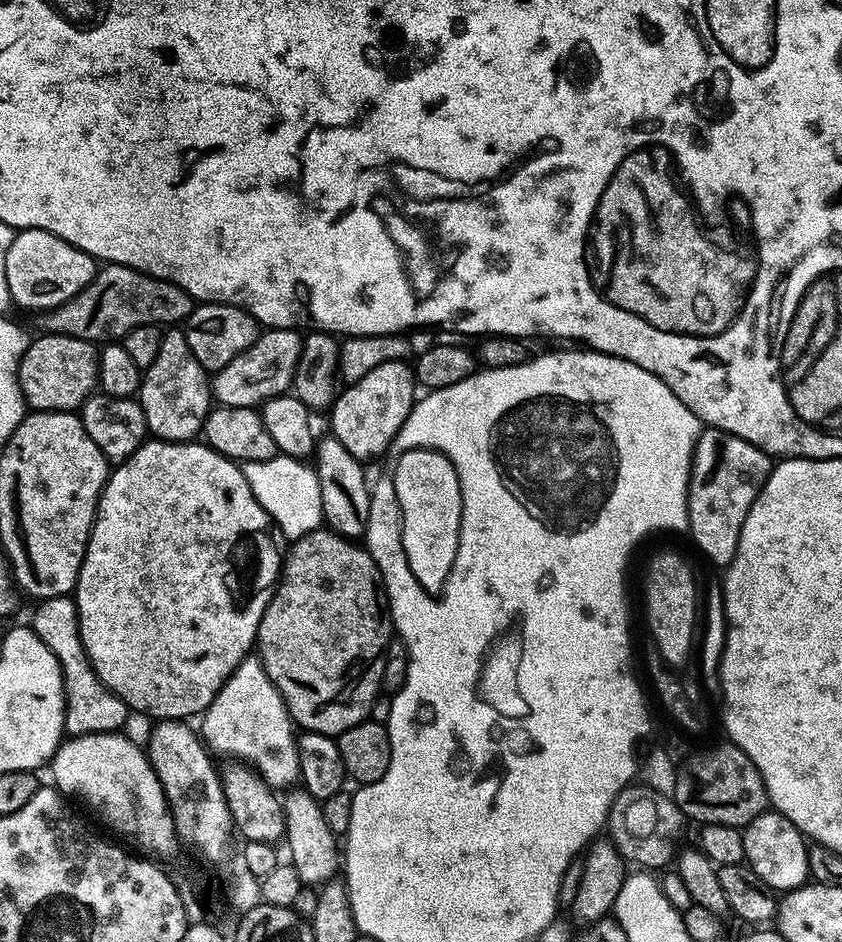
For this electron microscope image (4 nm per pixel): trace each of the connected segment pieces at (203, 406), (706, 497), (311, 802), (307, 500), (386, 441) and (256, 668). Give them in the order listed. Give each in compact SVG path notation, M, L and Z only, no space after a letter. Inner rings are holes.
M172 326L163 333L158 358L143 369L138 399L146 414L148 431L157 440L188 442L201 435L204 420L214 404L209 373L194 358L186 334Z
M705 427L692 451L692 478L688 482L688 526L692 540L708 560L727 566L732 563L742 522L764 488L774 467L773 457L737 436Z
M289 791L283 797L284 836L288 840L290 863L298 870L301 885L321 886L333 879L342 868L342 852L336 848L337 833L330 830L324 817L321 801L314 799L308 791Z
M278 454L269 460L245 460L242 464L246 482L250 482L250 490L254 490L254 498L266 510L269 521L273 525L280 527L280 532L288 536L289 541L299 540L300 537L316 531L324 524L324 511L322 510L322 494L319 488L309 486L309 488L300 488L304 484L304 467L301 461L294 459L293 456Z
M403 360L382 362L382 366L374 366L366 378L347 385L332 403L331 435L336 436L354 458L369 462L393 447L398 430L402 422L406 422L417 399L418 385L413 369Z
M255 655L245 656L234 674L230 674L222 690L218 690L214 702L203 712L200 722L198 732L205 745L220 752L229 752L232 755L229 757L239 761L249 762L273 790L287 789L287 784L299 777L298 736L295 731L288 732L294 728L294 721L274 682L270 682ZM280 731L288 733L283 736Z

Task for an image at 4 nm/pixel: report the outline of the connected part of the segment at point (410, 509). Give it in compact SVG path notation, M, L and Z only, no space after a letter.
M410 448L395 458L396 469L390 472L390 479L394 482L394 490L398 494L398 506L402 510L402 546L406 550L406 560L416 581L428 592L439 594L443 592L444 584L454 566L460 541L462 490L458 482L458 468L433 448Z

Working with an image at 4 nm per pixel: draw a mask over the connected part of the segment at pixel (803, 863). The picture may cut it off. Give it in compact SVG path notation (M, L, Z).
M765 810L758 818L751 820L742 831L744 834L744 859L762 882L780 894L809 883L808 854L810 848L806 843L806 837L782 813Z

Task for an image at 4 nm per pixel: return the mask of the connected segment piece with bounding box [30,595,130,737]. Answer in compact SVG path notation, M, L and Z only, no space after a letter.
M71 595L51 596L48 600L40 600L37 605L36 613L33 614L32 620L30 620L30 627L38 634L38 638L42 638L42 642L46 642L46 646L50 646L54 658L58 658L60 669L64 675L65 733L69 737L74 737L85 736L91 732L120 732L123 729L123 724L127 722L128 716L130 717L130 709L128 705L123 704L98 678L98 674L94 670L90 658L82 646L80 619L78 618L75 599Z

